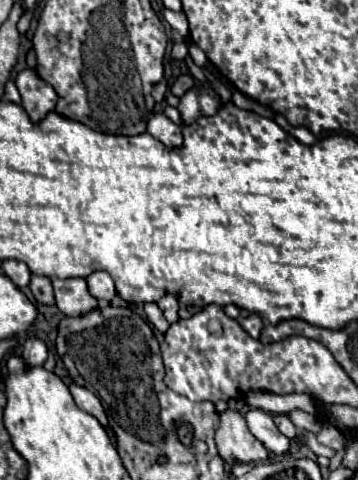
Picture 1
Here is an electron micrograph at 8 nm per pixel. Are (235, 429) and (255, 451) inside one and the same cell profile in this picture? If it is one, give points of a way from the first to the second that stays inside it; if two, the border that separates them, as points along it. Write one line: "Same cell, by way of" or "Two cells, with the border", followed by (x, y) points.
Same cell, by way of (242, 444)

